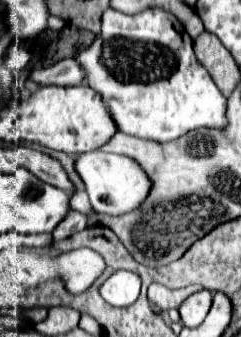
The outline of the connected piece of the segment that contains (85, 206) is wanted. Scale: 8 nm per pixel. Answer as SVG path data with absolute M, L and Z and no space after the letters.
M80 190L80 192L72 194L72 198L70 198L70 206L72 206L74 210L84 212L84 214L88 216L88 228L92 228L92 226L100 224L100 220L96 220L96 212L94 212L92 204L88 204L88 194L86 194L84 190Z

